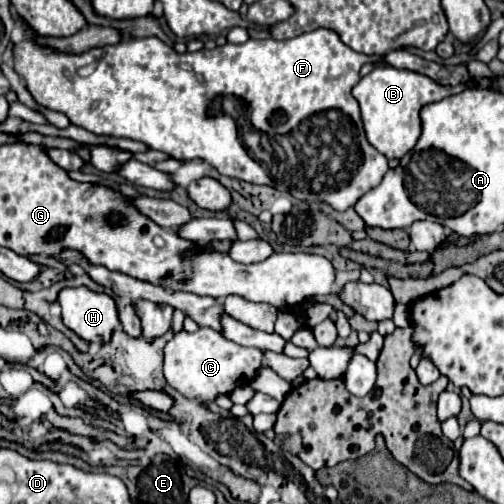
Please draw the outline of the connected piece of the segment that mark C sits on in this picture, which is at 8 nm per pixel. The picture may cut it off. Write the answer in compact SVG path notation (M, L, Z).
M200 328L194 334L180 330L164 348L164 376L166 382L186 398L212 402L218 396L230 396L238 386L248 384L262 366L262 356L264 354L258 348L232 344L212 328Z

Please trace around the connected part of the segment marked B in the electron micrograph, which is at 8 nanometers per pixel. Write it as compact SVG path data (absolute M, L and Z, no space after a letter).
M376 66L370 74L366 74L352 90L354 98L360 104L362 112L362 124L368 142L384 154L388 160L402 158L406 152L410 152L420 138L420 108L446 98L444 86L436 84L424 74L410 72L410 70L398 70L392 66Z

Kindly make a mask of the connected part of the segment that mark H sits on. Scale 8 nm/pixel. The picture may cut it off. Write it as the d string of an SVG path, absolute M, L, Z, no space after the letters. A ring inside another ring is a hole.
M72 288L72 290L62 290L58 294L58 304L62 306L64 324L86 342L108 342L112 330L120 326L116 302L108 294L100 294L90 288Z

